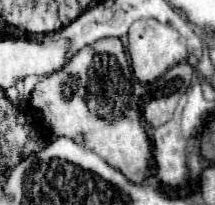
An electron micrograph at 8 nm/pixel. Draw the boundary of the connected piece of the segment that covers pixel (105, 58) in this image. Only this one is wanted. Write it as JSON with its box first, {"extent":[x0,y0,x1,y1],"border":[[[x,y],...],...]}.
{"extent":[32,38,150,184],"border":[[[102,38],[76,52],[64,68],[46,76],[32,92],[37,127],[43,136],[66,137],[96,152],[130,182],[140,184],[148,176],[150,142],[142,128],[140,98],[144,86],[134,78],[118,38]]]}

